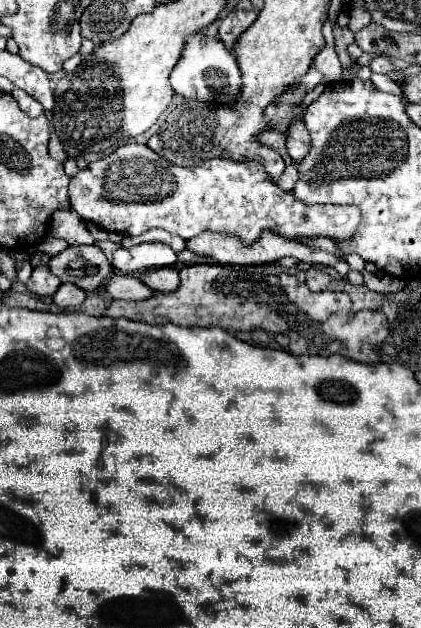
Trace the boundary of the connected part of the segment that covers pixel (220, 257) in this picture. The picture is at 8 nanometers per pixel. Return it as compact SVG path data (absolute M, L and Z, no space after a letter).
M203 231L203 235L195 235L195 239L187 241L187 249L197 253L197 255L205 255L205 257L217 261L217 263L223 263L223 265L263 265L263 263L273 263L273 261L277 261L281 257L293 257L297 261L311 263L311 265L317 265L317 263L329 265L341 277L345 277L347 271L349 271L349 265L341 257L325 253L325 251L309 247L309 245L303 245L303 243L297 243L297 241L287 241L287 239L283 239L283 237L275 235L275 233L263 233L255 243L245 245L239 239L235 239L233 235L211 235L211 231Z

